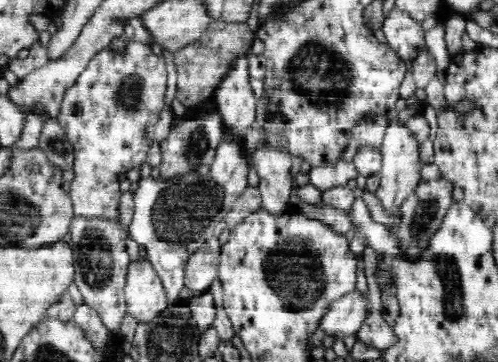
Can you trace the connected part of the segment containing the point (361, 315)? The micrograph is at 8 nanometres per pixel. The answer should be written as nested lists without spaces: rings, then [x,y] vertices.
[[[353,290],[332,305],[331,312],[324,317],[321,328],[325,329],[328,335],[337,337],[357,334],[371,314],[369,290],[367,293]]]

